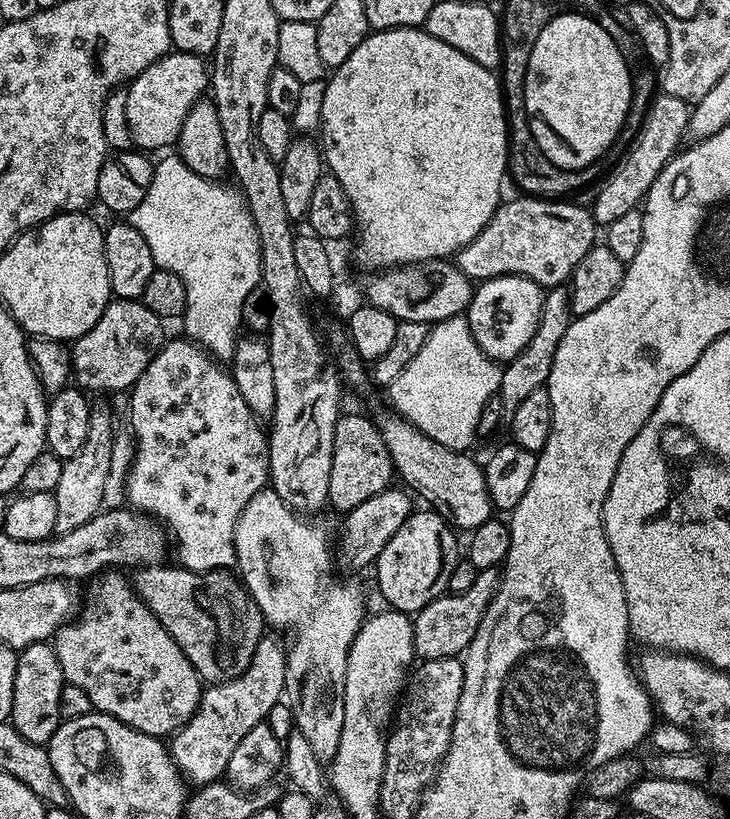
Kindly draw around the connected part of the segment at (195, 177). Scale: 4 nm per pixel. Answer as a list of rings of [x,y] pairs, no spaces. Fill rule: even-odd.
[[[168,155],[172,156],[155,161],[150,190],[146,190],[146,198],[142,198],[138,206],[134,206],[130,213],[130,223],[134,230],[138,230],[138,234],[142,234],[142,238],[146,238],[157,268],[178,274],[178,278],[182,278],[186,286],[183,335],[192,343],[205,348],[217,360],[228,362],[232,359],[234,346],[242,332],[242,306],[246,298],[250,298],[250,294],[257,291],[262,284],[260,239],[243,195],[235,187],[227,188],[220,184],[224,182],[219,179],[207,180],[197,172],[191,172],[179,155]]]

